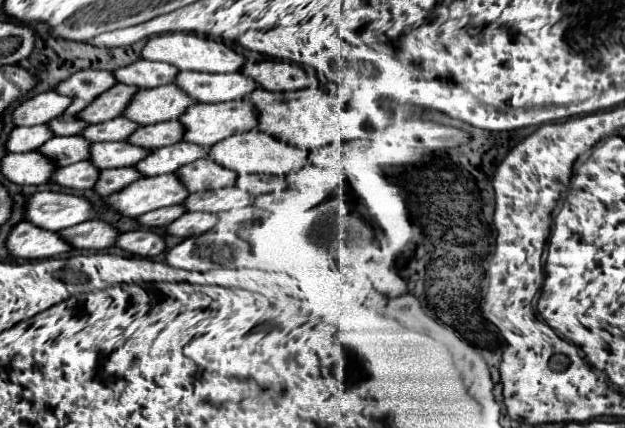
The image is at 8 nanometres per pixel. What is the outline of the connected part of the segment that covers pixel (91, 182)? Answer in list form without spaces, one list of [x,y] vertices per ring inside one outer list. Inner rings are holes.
[[[79,161],[75,165],[59,167],[51,181],[69,189],[91,189],[95,187],[99,173],[101,169],[95,169],[95,165],[91,165],[89,161]]]

